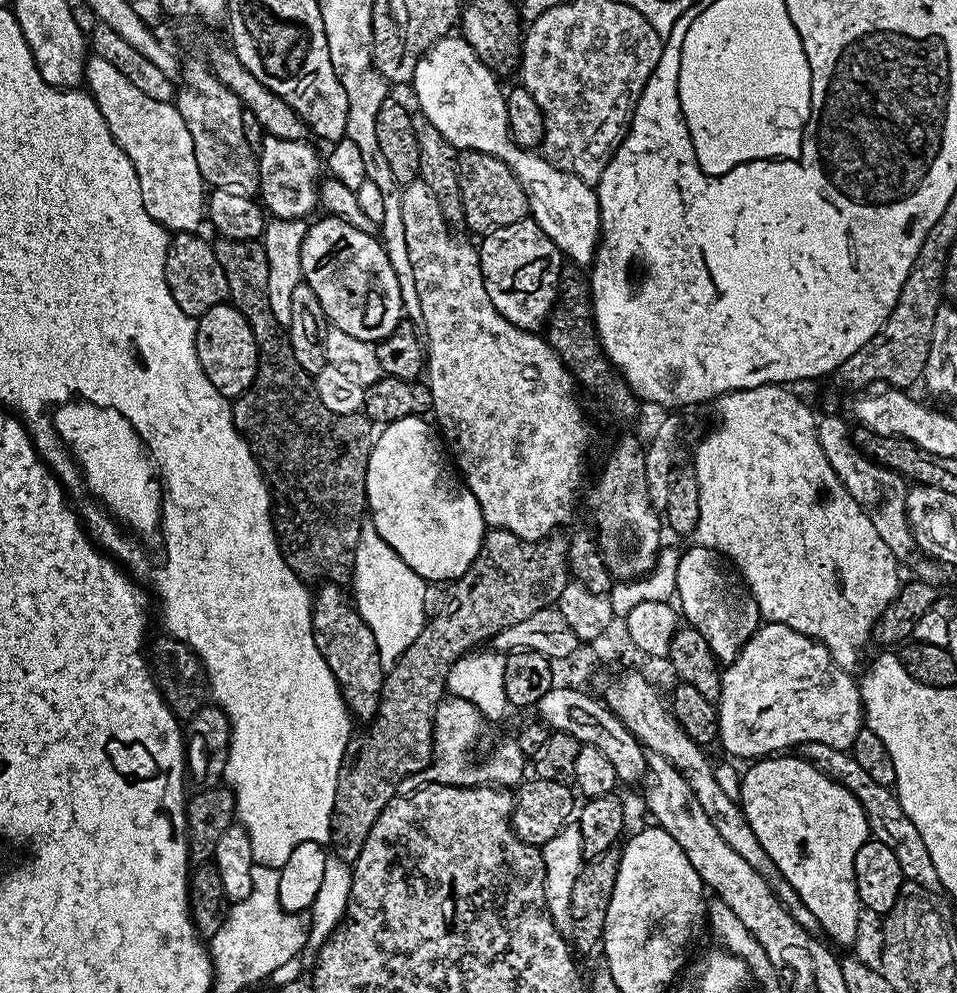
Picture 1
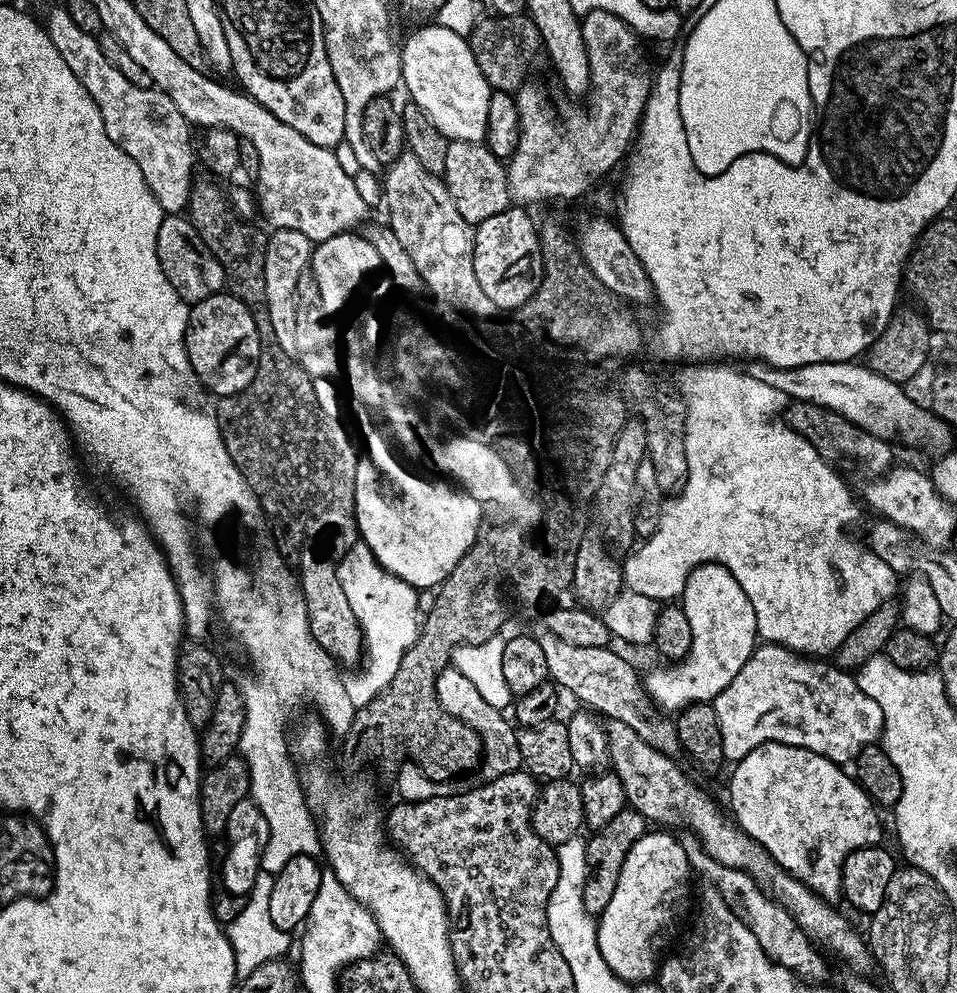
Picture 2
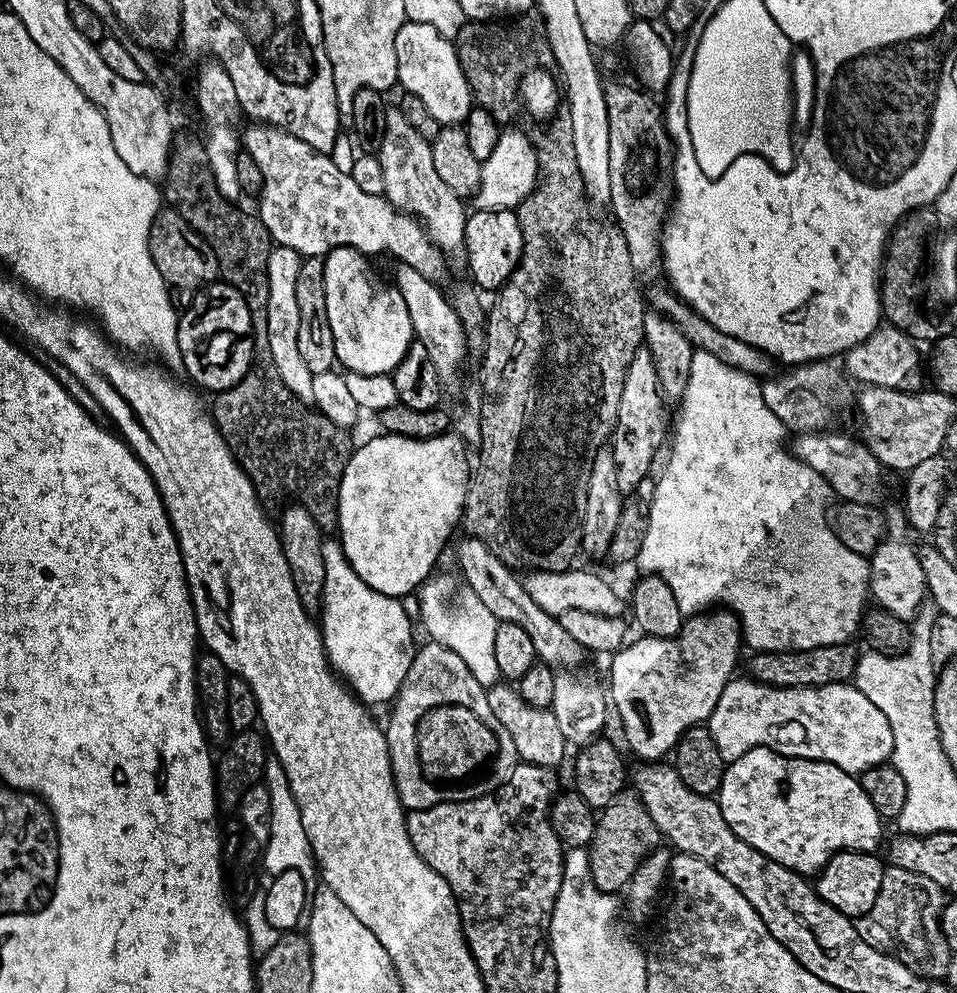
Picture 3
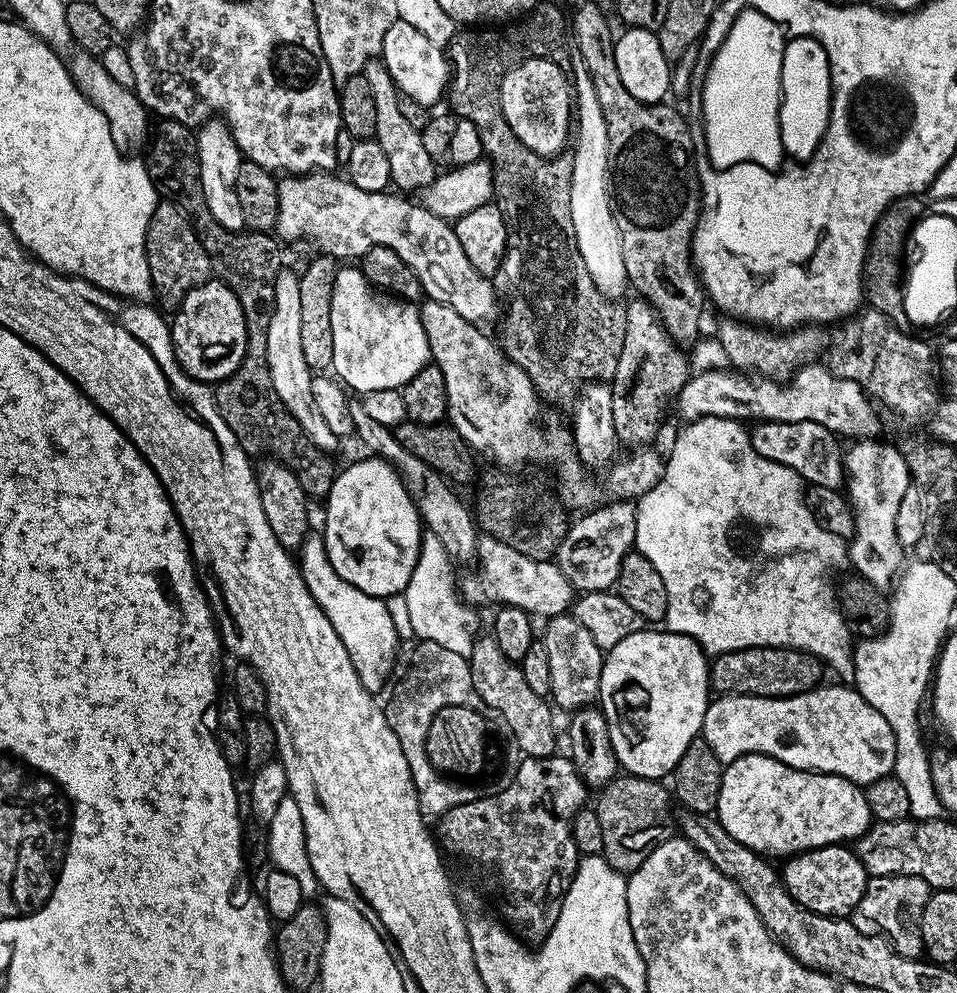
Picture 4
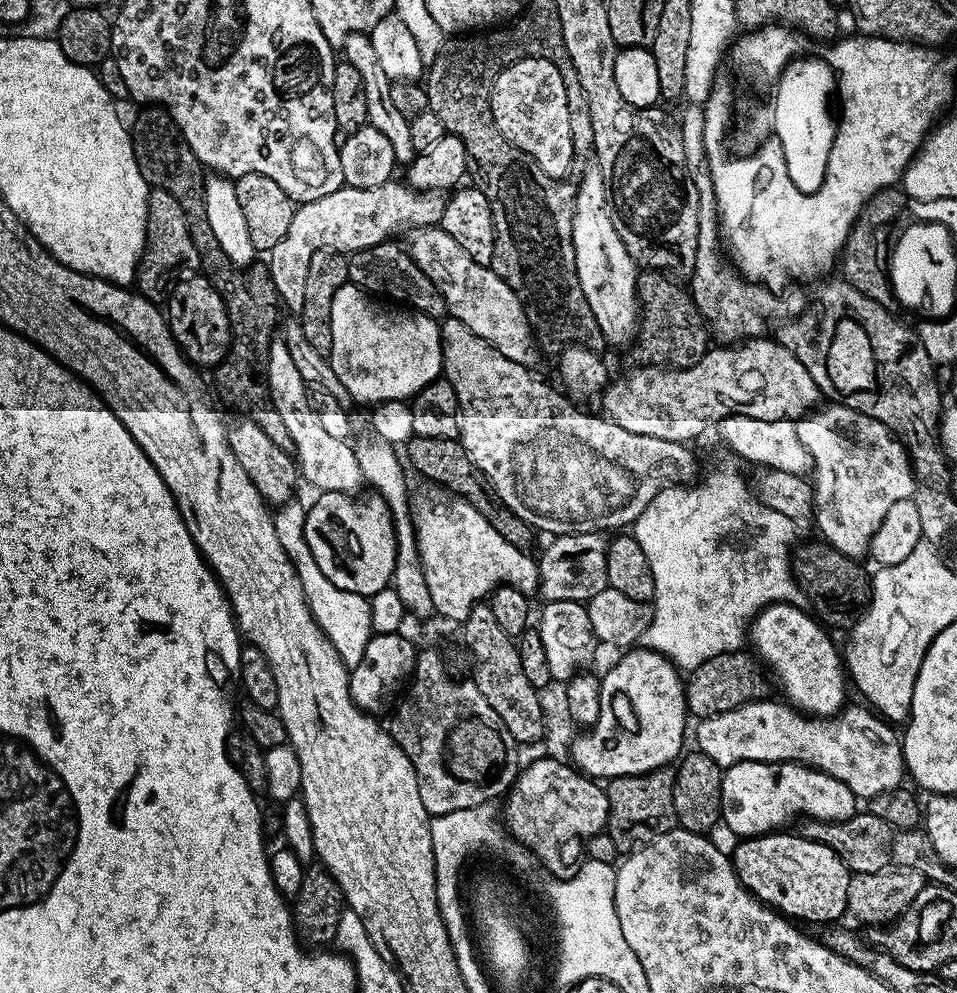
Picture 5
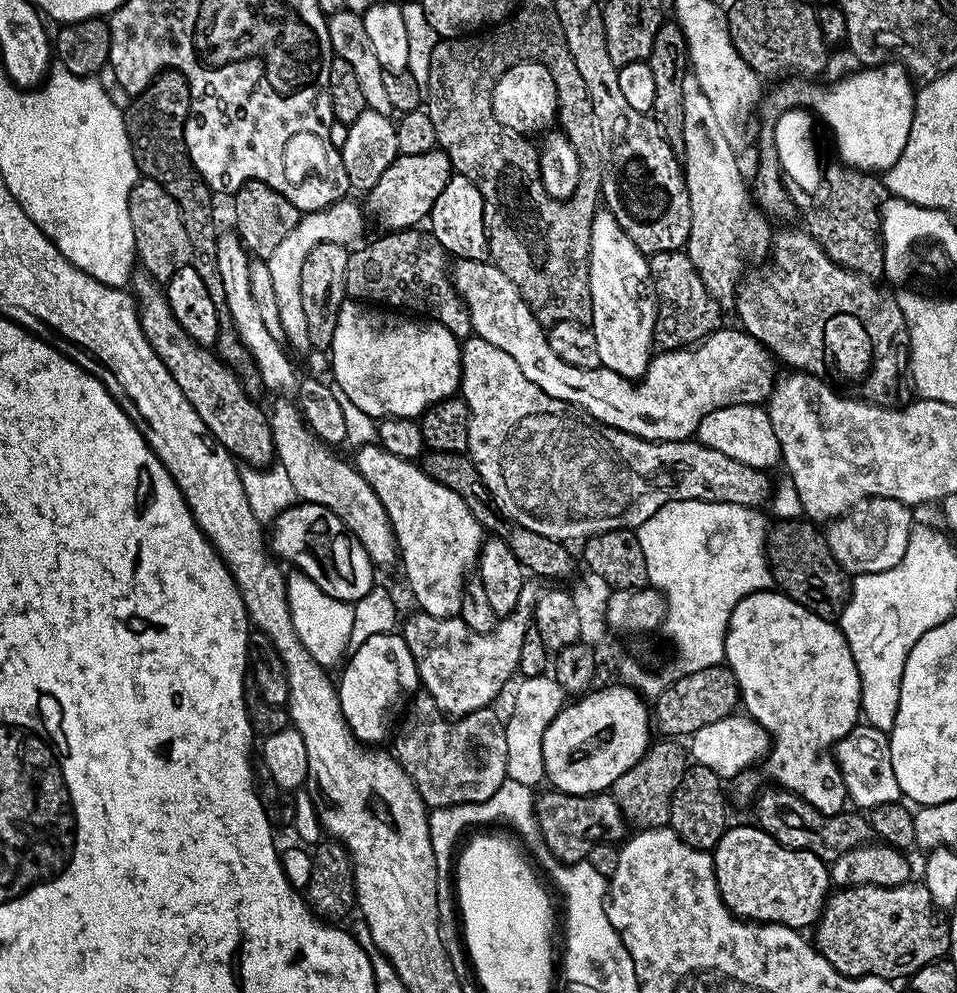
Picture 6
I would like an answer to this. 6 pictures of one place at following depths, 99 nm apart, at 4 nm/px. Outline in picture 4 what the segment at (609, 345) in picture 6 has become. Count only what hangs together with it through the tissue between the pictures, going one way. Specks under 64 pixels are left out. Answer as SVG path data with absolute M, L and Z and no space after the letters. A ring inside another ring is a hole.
M579 58L573 59L570 69L574 81L574 142L571 145L572 177L570 178L570 222L574 226L574 238L578 246L578 254L582 254L582 262L594 282L594 286L603 296L620 298L624 288L629 287L626 274L626 262L622 262L622 238L618 238L618 226L614 222L614 214L610 206L608 193L608 151L610 138L606 134L606 118L602 114L602 106L598 106L598 96L594 94L594 82L590 82L590 74Z

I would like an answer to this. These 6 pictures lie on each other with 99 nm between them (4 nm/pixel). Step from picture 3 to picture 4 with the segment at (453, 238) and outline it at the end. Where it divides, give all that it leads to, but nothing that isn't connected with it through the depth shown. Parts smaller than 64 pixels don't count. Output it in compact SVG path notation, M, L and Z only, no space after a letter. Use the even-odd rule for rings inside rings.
M379 59L369 62L362 75L370 82L370 91L374 93L374 111L378 117L375 139L382 146L387 160L390 161L390 174L392 184L405 193L429 188L436 181L438 175L438 164L430 158L426 151L426 146L422 146L420 129L415 124L406 122L406 118L398 110L398 98L401 91L396 87L396 83L390 78L388 68Z

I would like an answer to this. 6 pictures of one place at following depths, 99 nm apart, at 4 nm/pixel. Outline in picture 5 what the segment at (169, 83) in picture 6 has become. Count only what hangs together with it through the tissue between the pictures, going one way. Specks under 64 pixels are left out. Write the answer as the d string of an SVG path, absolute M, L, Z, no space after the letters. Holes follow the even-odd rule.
M144 106L139 109L140 113L136 116L136 121L130 124L130 135L132 138L132 149L138 162L138 170L142 178L152 188L161 188L166 190L166 194L174 194L178 201L178 206L182 206L182 214L186 214L186 222L190 230L190 238L194 238L196 249L200 255L200 267L203 275L212 281L213 286L220 291L220 296L224 299L224 305L230 318L232 327L232 345L228 348L228 353L224 356L224 361L217 364L214 369L216 375L216 392L225 400L226 403L232 404L232 408L241 417L252 420L262 430L266 430L266 435L278 446L291 449L292 439L290 432L286 430L282 422L282 414L272 404L272 395L268 385L268 363L270 362L270 346L274 339L274 333L277 331L278 320L276 318L282 313L280 296L276 293L276 287L272 281L271 274L268 273L267 267L253 267L251 270L241 270L237 265L232 264L222 254L222 246L218 246L218 238L214 238L214 230L210 230L210 222L206 222L206 206L204 205L204 182L206 179L206 169L200 163L199 158L190 150L186 138L178 130L174 118L168 109L163 106Z

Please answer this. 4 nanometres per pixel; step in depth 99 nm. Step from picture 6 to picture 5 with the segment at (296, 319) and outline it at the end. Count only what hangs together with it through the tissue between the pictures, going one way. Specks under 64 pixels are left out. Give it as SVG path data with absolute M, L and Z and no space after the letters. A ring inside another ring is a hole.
M399 179L388 180L382 186L365 188L342 187L326 198L300 204L293 211L290 230L286 238L274 246L267 257L266 267L272 276L280 303L289 313L302 310L302 298L306 298L306 270L310 270L310 258L318 250L330 250L351 254L361 252L383 240L395 237L399 228L430 228L439 225L445 197L439 192L418 192Z

